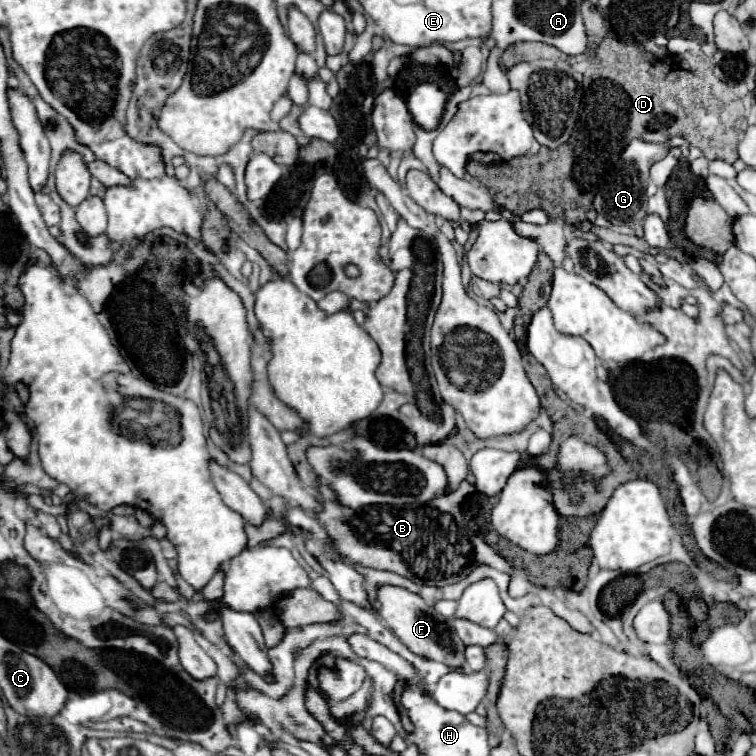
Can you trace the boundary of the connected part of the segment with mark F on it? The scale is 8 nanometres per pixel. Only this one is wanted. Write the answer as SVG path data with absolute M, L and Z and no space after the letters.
M380 586L378 588L378 600L382 604L382 622L388 626L404 646L408 646L414 654L426 658L426 660L438 660L450 668L462 668L466 664L464 656L464 642L460 642L456 630L432 608L428 606L418 594L412 594L404 588L396 586Z

